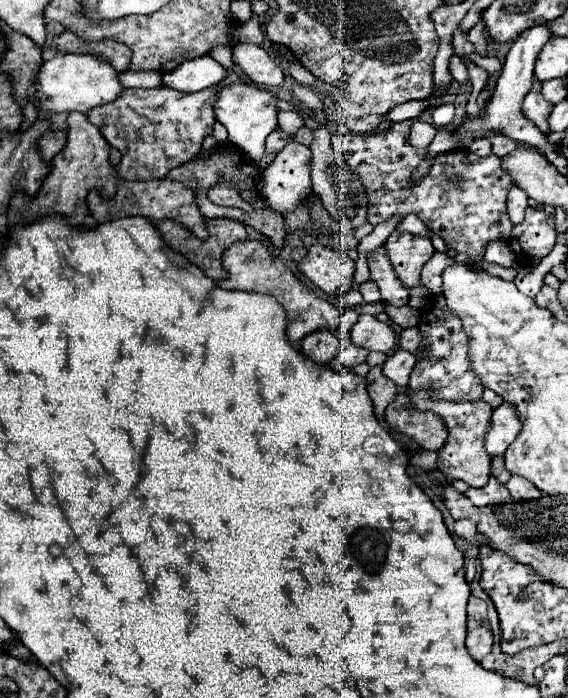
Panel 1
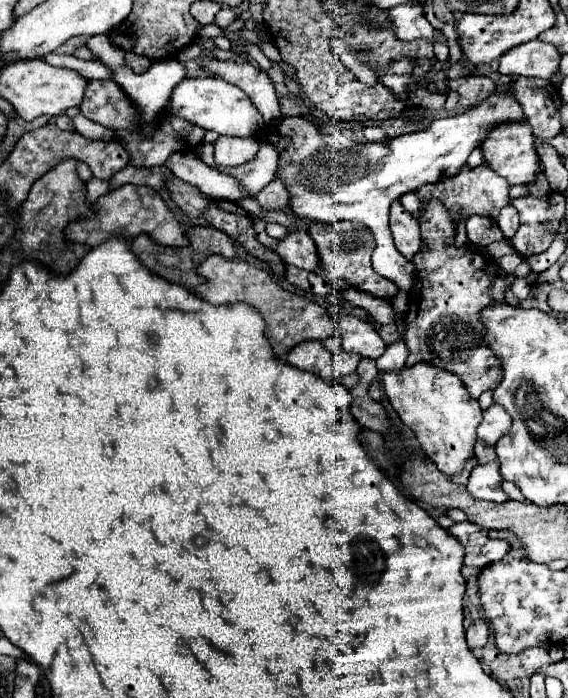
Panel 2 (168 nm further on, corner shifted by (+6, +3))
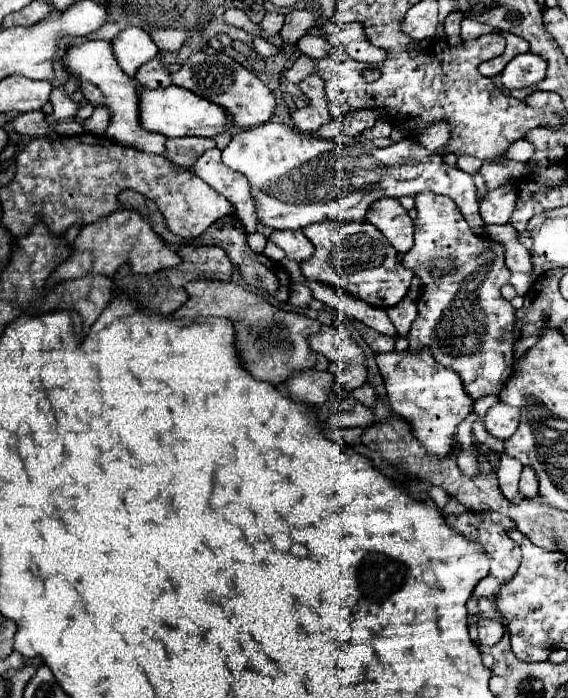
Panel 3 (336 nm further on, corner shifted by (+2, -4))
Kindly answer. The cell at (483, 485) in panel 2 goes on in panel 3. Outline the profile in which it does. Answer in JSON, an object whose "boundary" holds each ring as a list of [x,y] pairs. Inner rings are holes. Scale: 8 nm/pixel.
{"boundary":[[[506,454],[500,456],[500,464],[496,468],[496,476],[498,476],[498,486],[500,492],[510,500],[510,502],[520,502],[520,494],[518,494],[518,480],[520,480],[520,472],[522,472],[522,464]]]}

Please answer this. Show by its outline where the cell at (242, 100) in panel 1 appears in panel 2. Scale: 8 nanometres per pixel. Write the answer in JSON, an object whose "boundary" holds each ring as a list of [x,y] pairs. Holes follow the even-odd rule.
{"boundary":[[[198,77],[198,79],[186,79],[180,81],[170,95],[168,101],[168,111],[174,113],[176,117],[186,119],[192,125],[198,125],[202,129],[216,131],[218,135],[230,135],[230,137],[250,137],[250,135],[260,135],[264,131],[264,119],[254,109],[252,101],[242,93],[242,89],[214,79],[214,77]]]}

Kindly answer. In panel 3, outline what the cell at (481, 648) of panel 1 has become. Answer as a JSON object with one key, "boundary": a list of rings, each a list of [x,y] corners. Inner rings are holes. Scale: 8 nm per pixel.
{"boundary":[[[480,620],[478,622],[478,644],[494,646],[504,634],[504,626],[496,620]]]}

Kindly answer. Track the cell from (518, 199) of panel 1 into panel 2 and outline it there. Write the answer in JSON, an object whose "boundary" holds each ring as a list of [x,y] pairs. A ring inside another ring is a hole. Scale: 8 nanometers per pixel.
{"boundary":[[[506,205],[506,207],[500,211],[498,227],[500,227],[500,231],[504,233],[506,239],[512,239],[514,233],[518,231],[518,211],[516,211],[512,205]]]}

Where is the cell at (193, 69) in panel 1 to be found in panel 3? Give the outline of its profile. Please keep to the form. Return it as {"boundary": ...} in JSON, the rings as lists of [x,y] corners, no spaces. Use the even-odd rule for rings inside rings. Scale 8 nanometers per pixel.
{"boundary":[[[88,40],[80,46],[72,46],[64,58],[66,68],[72,72],[72,76],[80,78],[80,88],[82,92],[86,92],[86,96],[90,96],[90,104],[98,106],[98,104],[106,104],[112,112],[112,120],[110,120],[110,128],[106,130],[106,136],[122,146],[128,148],[136,148],[142,152],[150,152],[150,154],[160,154],[166,156],[166,136],[158,134],[158,132],[148,132],[142,124],[140,124],[140,92],[144,90],[144,86],[134,78],[128,76],[116,56],[114,50],[110,46],[108,40]]]}

